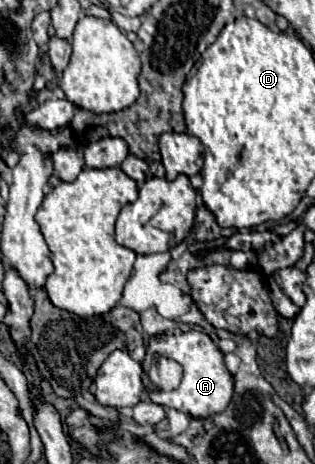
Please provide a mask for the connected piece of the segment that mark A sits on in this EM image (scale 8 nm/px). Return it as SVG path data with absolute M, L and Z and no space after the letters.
M189 330L185 334L165 334L165 336L153 336L149 346L149 352L167 356L183 366L183 380L179 388L171 392L149 392L149 398L161 406L175 408L179 412L185 412L193 418L209 418L213 414L219 414L225 410L225 406L231 402L233 396L233 376L223 364L221 350L213 344L213 340L205 332Z

